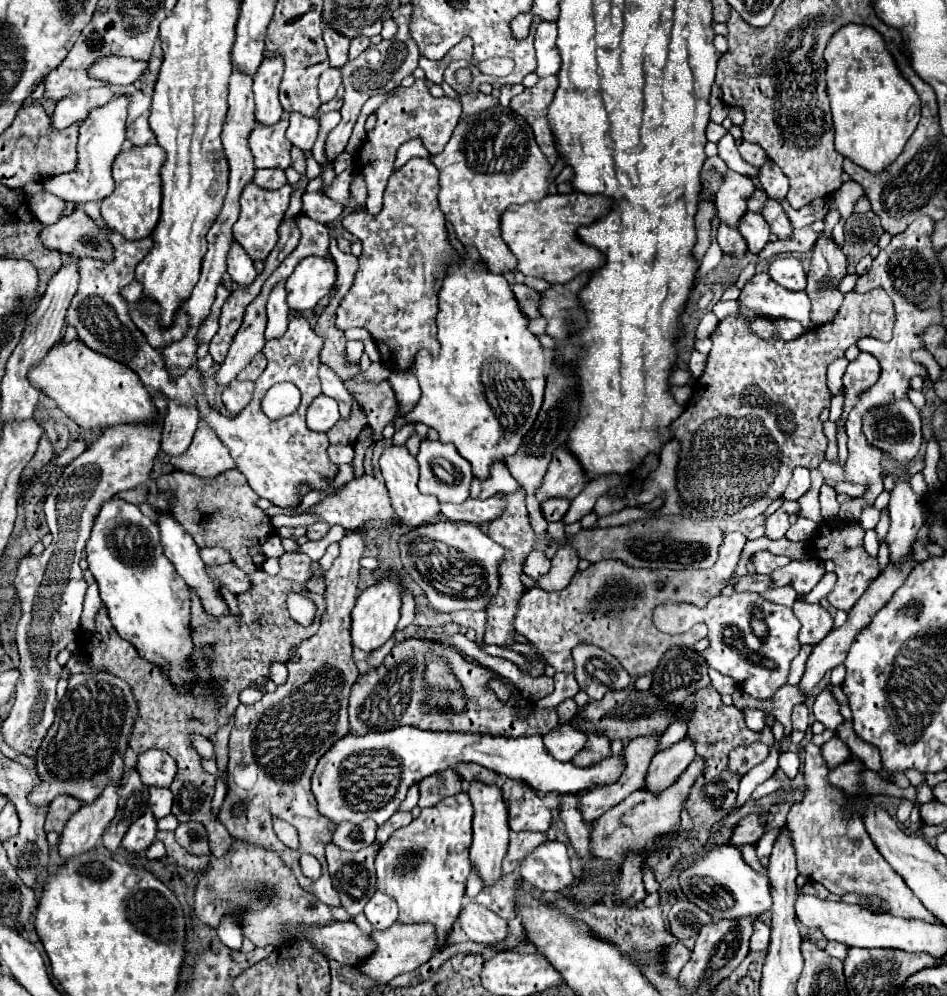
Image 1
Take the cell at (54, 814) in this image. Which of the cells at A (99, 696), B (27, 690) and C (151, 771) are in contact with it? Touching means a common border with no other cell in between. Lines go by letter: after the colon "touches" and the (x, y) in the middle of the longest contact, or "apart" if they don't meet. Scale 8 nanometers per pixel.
A: touches (67, 795)
B: apart
C: apart

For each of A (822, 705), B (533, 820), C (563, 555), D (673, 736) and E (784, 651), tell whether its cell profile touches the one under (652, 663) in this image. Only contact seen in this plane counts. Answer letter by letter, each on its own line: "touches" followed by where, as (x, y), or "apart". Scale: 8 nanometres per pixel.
A: apart
B: apart
C: touches (557, 590)
D: apart
E: touches (685, 603)

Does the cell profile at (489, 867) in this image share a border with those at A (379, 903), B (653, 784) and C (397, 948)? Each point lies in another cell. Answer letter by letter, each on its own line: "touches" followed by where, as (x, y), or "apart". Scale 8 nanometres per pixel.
A: apart
B: apart
C: apart

